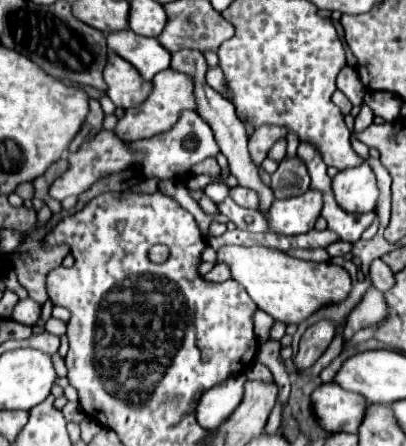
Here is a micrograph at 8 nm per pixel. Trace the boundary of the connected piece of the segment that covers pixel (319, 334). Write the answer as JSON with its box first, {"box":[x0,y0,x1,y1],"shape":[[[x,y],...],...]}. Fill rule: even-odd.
{"box":[295,320,335,368],"shape":[[[319,320],[317,324],[309,326],[299,342],[299,352],[295,356],[295,366],[309,368],[317,362],[317,358],[325,352],[325,348],[331,344],[335,336],[335,324],[333,320]]]}

